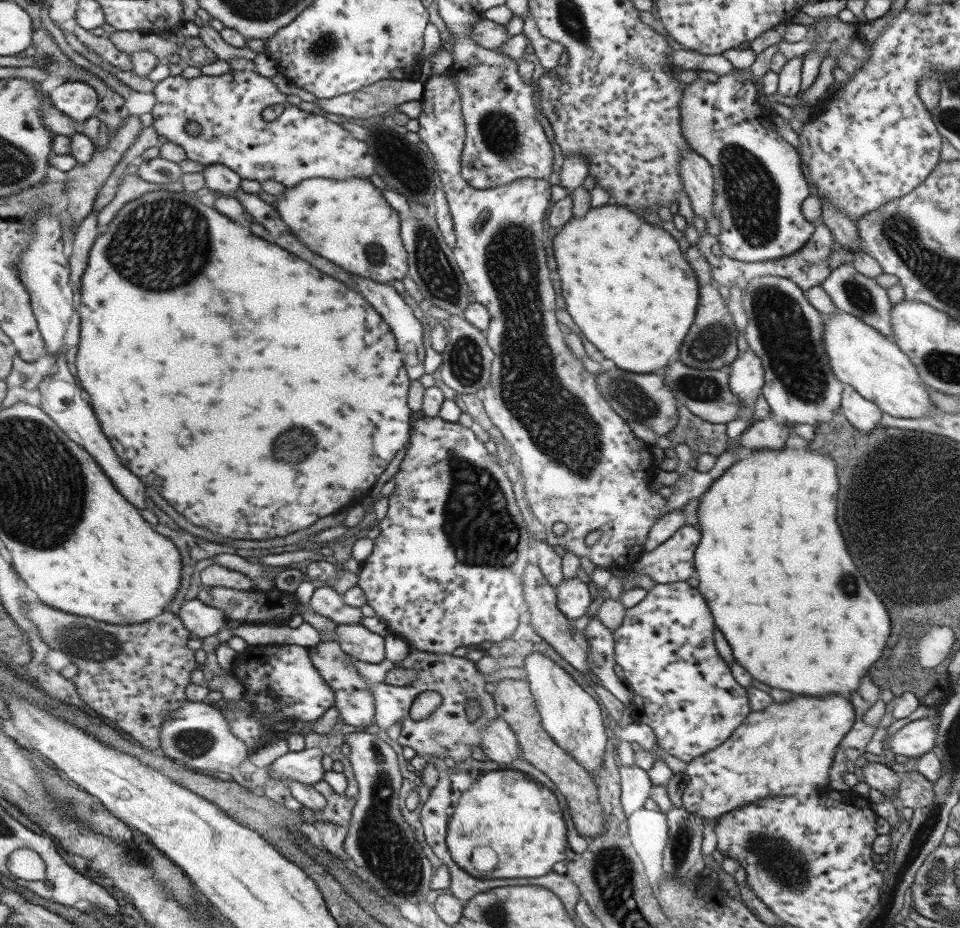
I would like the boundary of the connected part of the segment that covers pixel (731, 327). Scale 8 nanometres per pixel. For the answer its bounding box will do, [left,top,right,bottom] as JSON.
[678,245,743,370]

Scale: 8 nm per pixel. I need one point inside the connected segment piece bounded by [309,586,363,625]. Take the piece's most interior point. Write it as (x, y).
(327, 601)

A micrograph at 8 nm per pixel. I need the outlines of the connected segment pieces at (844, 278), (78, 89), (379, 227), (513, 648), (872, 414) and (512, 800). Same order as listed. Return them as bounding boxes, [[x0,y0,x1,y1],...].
[[820,263,895,341],[49,78,98,122],[276,178,409,285],[485,608,566,668],[840,385,883,432],[446,770,566,880]]

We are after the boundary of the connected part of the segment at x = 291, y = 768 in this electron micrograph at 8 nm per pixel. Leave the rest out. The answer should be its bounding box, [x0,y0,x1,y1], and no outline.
[268,747,325,785]

